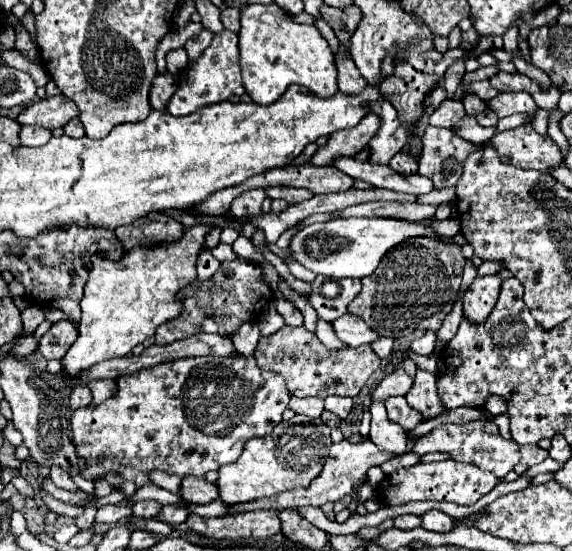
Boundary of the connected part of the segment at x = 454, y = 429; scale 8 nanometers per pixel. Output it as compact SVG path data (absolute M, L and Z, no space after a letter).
M481 419L479 421L467 421L461 425L441 425L437 429L433 429L429 435L416 438L413 441L411 451L417 455L425 455L431 451L449 453L451 459L463 461L463 463L473 463L481 469L495 473L499 479L503 479L513 469L513 465L517 465L517 463L537 465L549 457L547 449L543 449L539 445L519 445L511 439L505 439L505 437L501 437L499 427L493 421L481 421Z

